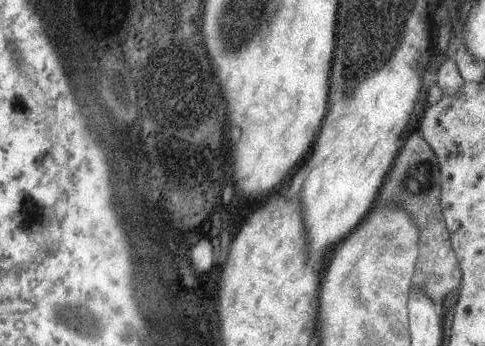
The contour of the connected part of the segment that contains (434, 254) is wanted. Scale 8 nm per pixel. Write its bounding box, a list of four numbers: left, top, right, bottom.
[380,130,461,301]

